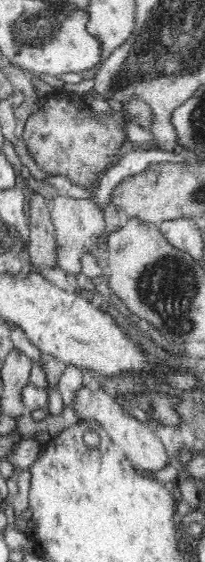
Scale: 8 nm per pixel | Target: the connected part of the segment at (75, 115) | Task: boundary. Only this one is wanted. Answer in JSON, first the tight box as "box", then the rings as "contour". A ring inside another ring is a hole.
{"box":[22,89,154,188],"contour":[[[61,89],[51,97],[39,97],[37,106],[38,111],[26,120],[22,134],[27,152],[46,175],[65,175],[81,188],[93,188],[101,181],[105,166],[119,154],[125,142],[127,124],[134,122],[150,131],[150,122],[154,119],[150,108],[138,96],[131,96],[125,104],[94,104],[93,109],[83,109],[76,107],[71,93]],[[89,112],[97,114],[96,118],[88,117]]]}

